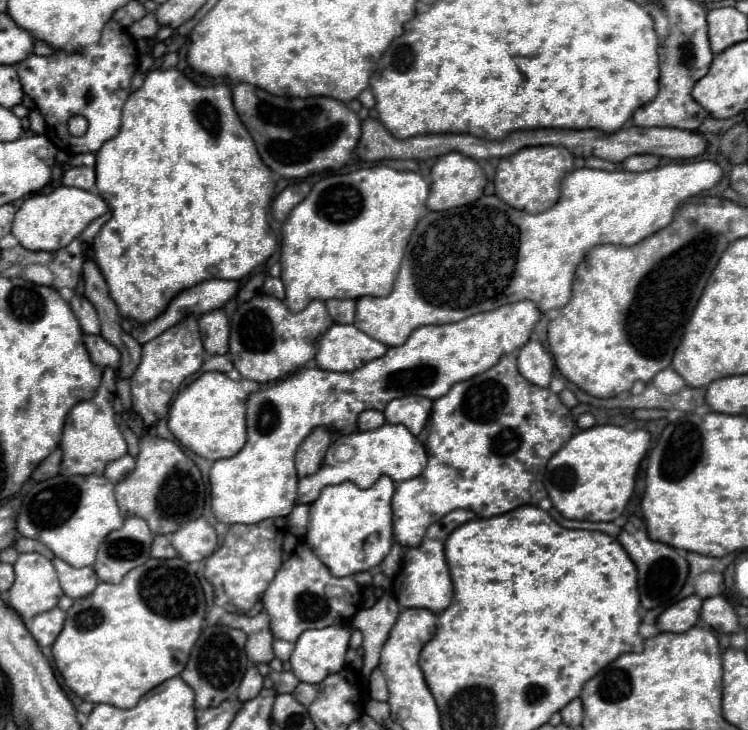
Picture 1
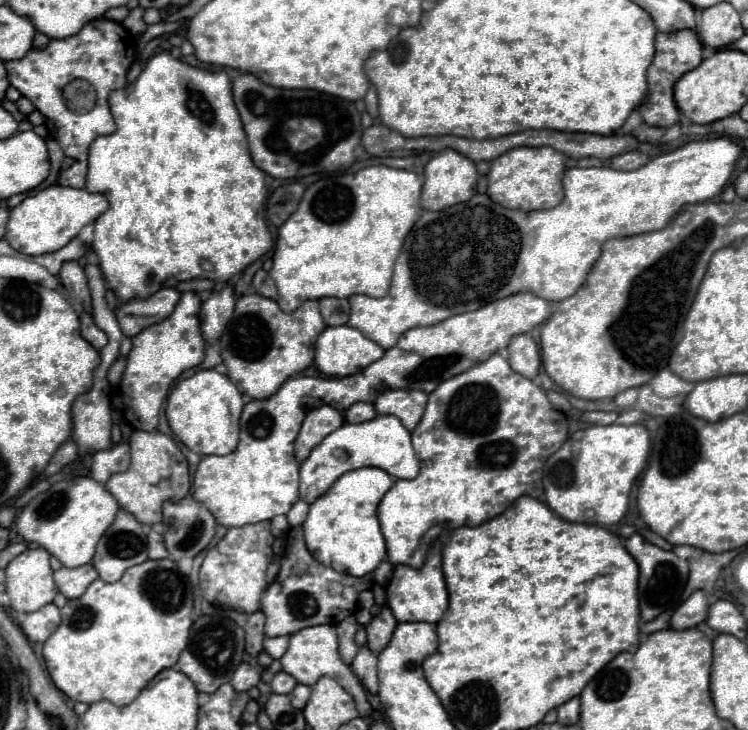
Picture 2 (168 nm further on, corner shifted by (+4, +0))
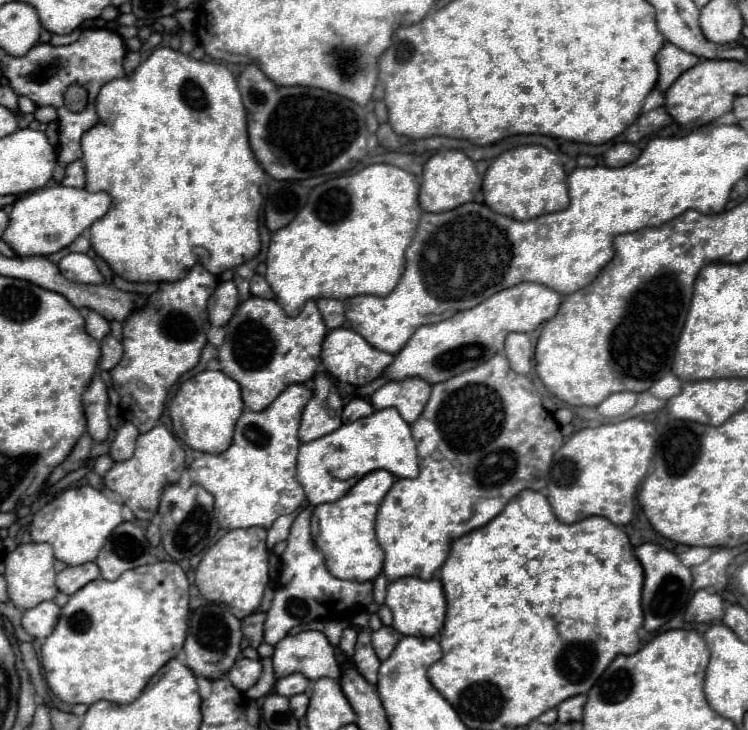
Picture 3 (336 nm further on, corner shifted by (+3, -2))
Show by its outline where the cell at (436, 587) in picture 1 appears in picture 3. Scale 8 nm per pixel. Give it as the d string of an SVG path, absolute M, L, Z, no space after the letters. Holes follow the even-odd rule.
M413 576L395 580L387 586L387 602L385 604L393 612L393 628L403 636L435 638L443 628L447 604L445 604L441 582L437 578L427 580L427 582L421 578L413 578Z

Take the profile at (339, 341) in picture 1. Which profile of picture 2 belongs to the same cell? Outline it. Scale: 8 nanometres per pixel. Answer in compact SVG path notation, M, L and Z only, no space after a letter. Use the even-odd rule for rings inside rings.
M352 326L326 328L314 348L314 364L326 376L350 376L384 356L384 348Z

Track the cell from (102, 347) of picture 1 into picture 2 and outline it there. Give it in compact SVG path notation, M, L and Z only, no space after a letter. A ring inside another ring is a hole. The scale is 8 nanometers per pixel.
M80 314L80 322L82 322L82 328L80 328L80 334L84 336L84 340L88 340L96 350L102 350L108 342L106 334L94 324L92 316L90 314Z

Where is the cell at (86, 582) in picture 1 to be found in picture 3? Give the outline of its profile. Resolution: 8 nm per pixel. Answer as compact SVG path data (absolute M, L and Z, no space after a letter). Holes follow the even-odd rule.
M87 562L81 566L67 566L63 572L57 574L57 588L65 594L75 594L79 588L83 588L87 582L97 580L99 574L99 566L95 562Z

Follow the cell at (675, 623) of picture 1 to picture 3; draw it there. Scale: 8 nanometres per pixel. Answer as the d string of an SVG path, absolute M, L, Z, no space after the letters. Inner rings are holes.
M699 590L691 598L691 604L687 606L685 620L687 622L713 622L721 620L725 612L725 602L717 592Z

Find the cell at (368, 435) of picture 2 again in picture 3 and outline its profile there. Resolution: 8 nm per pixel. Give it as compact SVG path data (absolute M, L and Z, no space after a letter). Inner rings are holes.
M393 408L377 410L371 416L359 418L357 422L347 422L335 432L305 442L299 448L297 480L313 506L337 502L373 470L387 470L397 478L417 478L419 474L419 458L411 428Z

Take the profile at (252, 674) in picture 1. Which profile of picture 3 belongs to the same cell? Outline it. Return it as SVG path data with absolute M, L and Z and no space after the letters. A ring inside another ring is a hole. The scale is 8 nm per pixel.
M239 658L227 674L227 678L233 682L233 686L237 686L237 690L241 690L241 692L251 688L259 680L259 676L261 676L261 662L249 660L249 658Z

